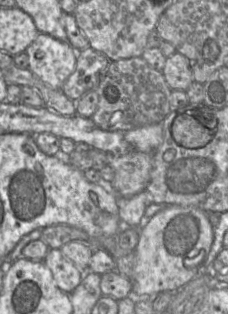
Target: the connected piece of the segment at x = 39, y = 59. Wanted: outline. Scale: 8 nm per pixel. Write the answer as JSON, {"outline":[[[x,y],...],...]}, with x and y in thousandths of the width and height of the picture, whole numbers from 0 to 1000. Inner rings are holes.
{"outline":[[[171,102],[110,166],[127,185],[123,220],[237,283],[268,283],[333,213],[338,162],[298,131],[215,108]]]}

